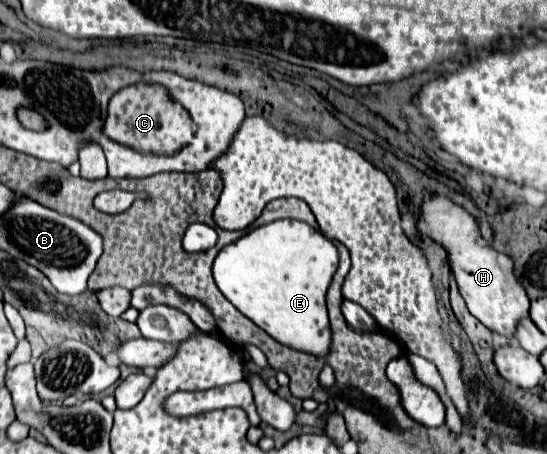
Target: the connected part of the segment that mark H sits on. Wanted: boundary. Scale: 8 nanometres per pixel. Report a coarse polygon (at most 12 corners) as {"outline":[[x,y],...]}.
{"outline":[[442,194],[416,226],[446,250],[468,310],[514,338],[530,300],[514,260]]}

